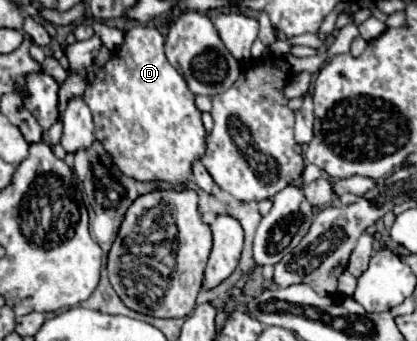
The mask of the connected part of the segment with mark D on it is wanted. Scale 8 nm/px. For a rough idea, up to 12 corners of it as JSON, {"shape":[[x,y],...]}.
{"shape":[[130,28],[82,98],[136,180],[188,180],[202,114],[156,28]]}

